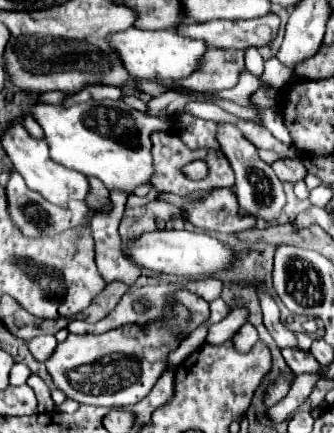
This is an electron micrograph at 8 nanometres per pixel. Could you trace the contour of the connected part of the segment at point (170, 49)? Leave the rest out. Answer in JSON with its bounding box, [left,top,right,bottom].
[106,29,206,83]

